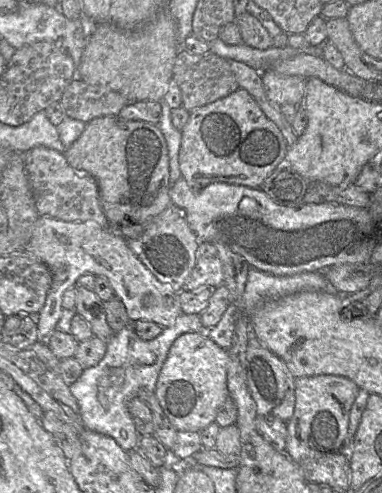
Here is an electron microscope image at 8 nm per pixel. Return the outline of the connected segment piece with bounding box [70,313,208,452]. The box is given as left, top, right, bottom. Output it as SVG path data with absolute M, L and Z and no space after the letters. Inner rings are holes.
M180 314L172 326L163 328L152 340L142 340L136 334L132 323L114 333L107 343L103 359L95 366L84 369L76 382L70 385L83 424L86 429L112 437L126 452L137 449L140 435L128 410L129 401L140 390L155 392L160 370L168 356L171 345L177 337L188 332L208 331L198 314Z

